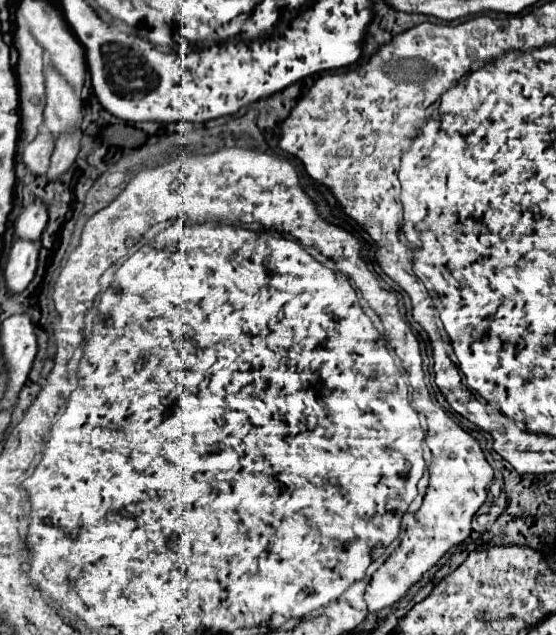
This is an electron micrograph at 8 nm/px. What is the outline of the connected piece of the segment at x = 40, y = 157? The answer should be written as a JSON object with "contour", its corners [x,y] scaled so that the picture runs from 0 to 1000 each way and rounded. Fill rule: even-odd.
{"contour":[[[74,202],[70,214],[56,227],[49,227],[41,236],[41,261],[49,265],[49,271],[70,280],[81,277],[95,233],[99,233],[99,220],[85,214],[85,202]]]}

